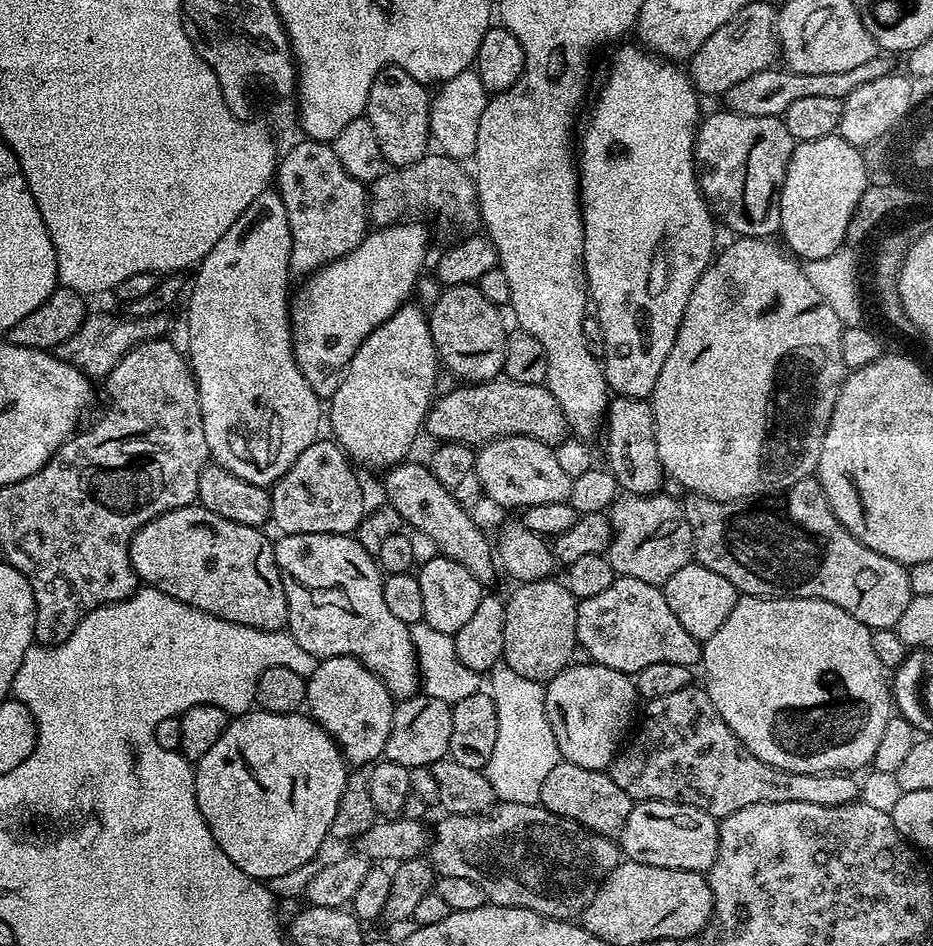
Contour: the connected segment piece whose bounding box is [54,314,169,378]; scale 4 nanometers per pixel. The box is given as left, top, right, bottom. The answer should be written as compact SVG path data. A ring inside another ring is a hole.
M85 315L82 326L70 338L66 338L64 344L59 344L54 349L55 355L66 361L70 366L84 373L89 378L103 378L107 376L118 362L134 346L138 346L147 340L158 340L165 335L168 328L167 315L145 316L143 318L129 318L121 316L92 316Z

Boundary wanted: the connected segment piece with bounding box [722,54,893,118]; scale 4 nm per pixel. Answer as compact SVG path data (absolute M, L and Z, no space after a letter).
M878 54L870 58L870 62L862 62L862 66L854 66L854 70L842 70L842 74L798 74L788 71L784 66L773 66L762 70L758 74L750 74L750 78L730 86L722 97L723 107L740 116L766 118L767 116L783 117L786 110L798 98L825 97L843 100L850 94L850 90L858 90L866 82L874 82L874 78L882 78L893 71L889 57Z

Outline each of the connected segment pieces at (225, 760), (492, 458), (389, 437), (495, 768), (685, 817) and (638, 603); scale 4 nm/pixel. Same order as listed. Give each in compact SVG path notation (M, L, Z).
M248 710L237 716L240 716L237 720L236 717L229 719L226 730L222 730L222 738L218 738L218 742L214 742L214 746L210 746L210 750L206 750L206 754L202 754L202 758L195 761L196 801L202 818L206 818L206 826L210 826L210 834L214 834L214 842L222 846L222 854L226 854L226 858L230 858L230 862L234 862L238 870L250 874L252 880L273 882L272 880L278 879L279 876L288 876L291 872L306 867L319 854L324 839L329 839L334 814L338 812L338 802L342 802L342 790L346 790L350 765L345 760L344 753L340 751L340 745L311 715L300 712L274 714L263 710Z
M506 436L483 445L475 453L474 480L480 483L481 490L494 503L501 504L504 508L516 508L515 510L523 510L546 502L565 502L572 485L572 479L558 467L554 448L530 436Z
M409 302L404 307L399 308L389 320L382 322L382 326L375 328L369 336L364 339L362 346L354 354L354 358L350 358L348 369L345 370L344 376L340 379L338 390L332 397L330 397L329 406L326 408L326 424L332 427L331 435L334 437L340 449L348 455L348 459L352 461L353 465L364 468L380 468L379 470L387 470L395 468L397 464L405 463L409 459L408 451L412 448L412 443L416 440L416 435L421 434L422 425L428 416L428 411L434 403L434 395L436 390L436 366L438 367L438 357L436 353L435 344L431 338L431 326L429 324L429 317L426 315L425 309L415 308L415 303Z
M503 662L492 669L490 679L490 691L498 710L498 739L486 769L490 786L497 801L505 804L540 804L542 782L562 760L546 714L545 685L514 674Z
M642 800L633 803L630 818L626 818L622 830L618 833L618 847L627 859L642 862L646 866L662 866L666 870L707 873L718 854L719 837L720 826L717 817L711 816L709 812L698 806L662 802L661 800Z
M616 576L606 590L581 599L576 613L576 642L591 663L629 674L646 670L646 666L657 662L678 662L678 666L687 668L701 663L701 641L686 634L663 591L650 582L642 582L642 578Z

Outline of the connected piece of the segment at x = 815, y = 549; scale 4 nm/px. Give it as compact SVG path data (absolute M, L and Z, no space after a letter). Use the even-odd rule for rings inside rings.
M815 475L802 478L802 482L794 482L794 486L787 488L779 498L771 502L718 502L695 494L685 497L682 503L686 522L690 522L695 563L706 566L706 570L714 570L714 574L722 574L726 582L736 587L737 593L745 596L793 596L834 602L834 606L846 610L846 614L858 618L858 622L873 630L895 628L898 618L902 618L906 611L906 606L910 606L913 595L908 568L894 562L894 558L886 558L886 554L878 554L878 550L870 550L870 546L858 542L858 538L850 534L850 530L842 527L834 510L830 510L824 487Z

